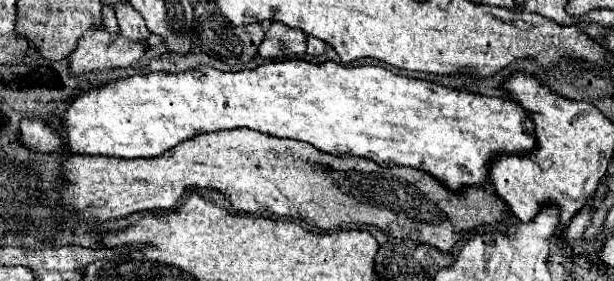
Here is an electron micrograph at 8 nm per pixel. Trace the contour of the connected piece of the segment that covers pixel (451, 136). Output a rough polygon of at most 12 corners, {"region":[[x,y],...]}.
{"region":[[271,61],[81,93],[39,151],[157,157],[249,127],[485,185],[537,147],[509,99]]}

